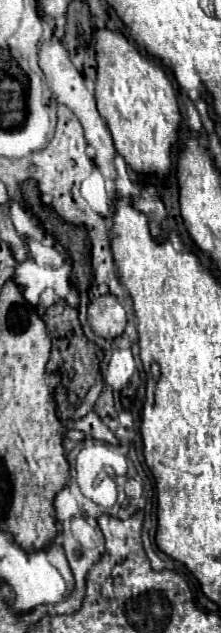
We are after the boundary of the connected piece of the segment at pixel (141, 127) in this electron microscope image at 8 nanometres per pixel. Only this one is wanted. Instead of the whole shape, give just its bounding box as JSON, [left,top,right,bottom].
[96,30,180,176]

